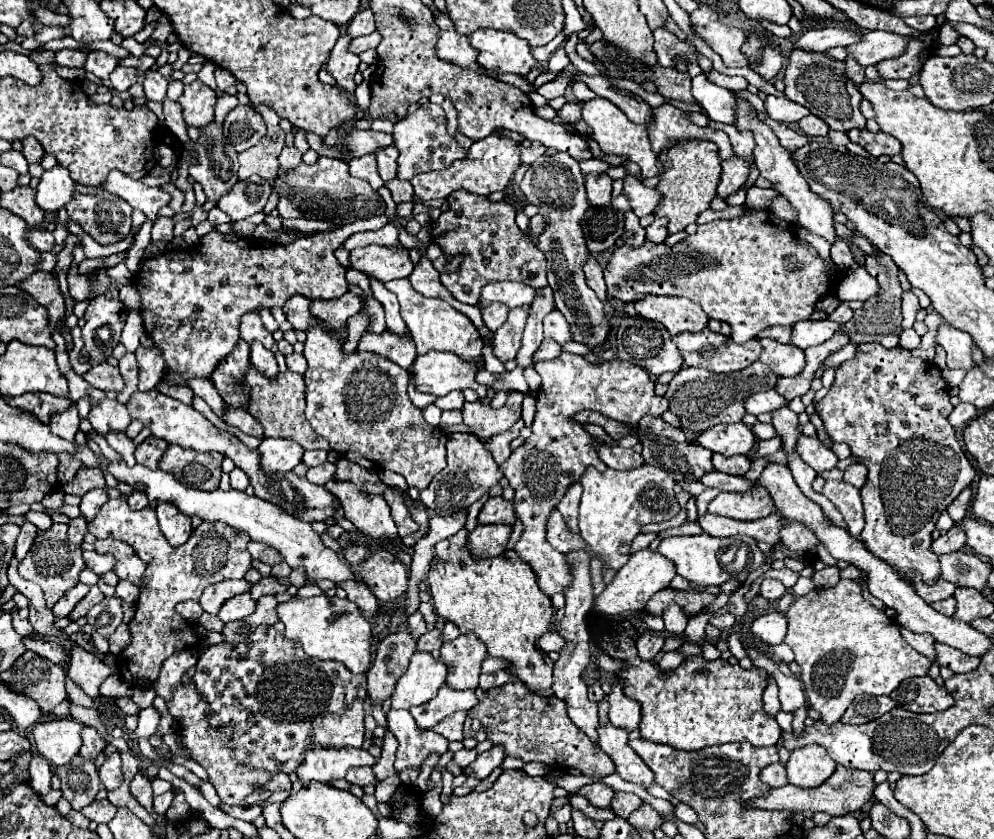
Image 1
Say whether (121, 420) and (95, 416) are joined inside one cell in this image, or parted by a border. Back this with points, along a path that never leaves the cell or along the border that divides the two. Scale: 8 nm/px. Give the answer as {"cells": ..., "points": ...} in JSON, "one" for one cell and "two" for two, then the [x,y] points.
{"cells":"one","points":[[108,415]]}

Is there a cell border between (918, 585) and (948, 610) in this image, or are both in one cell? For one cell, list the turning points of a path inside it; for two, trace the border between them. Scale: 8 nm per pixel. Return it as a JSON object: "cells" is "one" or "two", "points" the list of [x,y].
{"cells":"two","points":[[931,605],[934,602],[953,597]]}

